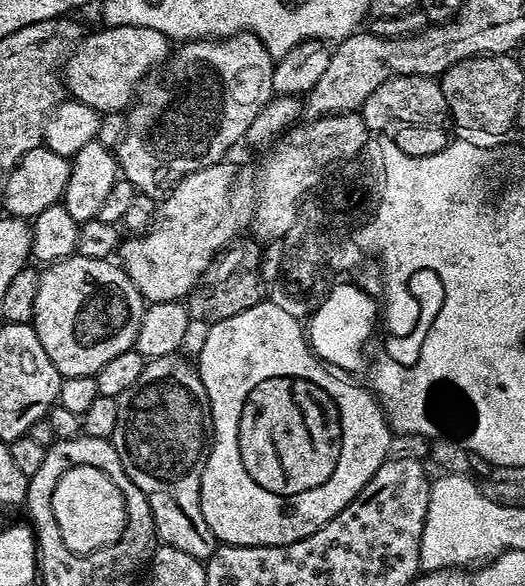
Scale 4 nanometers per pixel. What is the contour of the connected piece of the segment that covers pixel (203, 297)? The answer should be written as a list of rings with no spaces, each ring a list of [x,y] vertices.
[[[251,237],[240,238],[220,251],[186,297],[187,312],[192,320],[196,324],[210,325],[225,321],[225,317],[237,317],[237,313],[245,313],[245,309],[260,303],[265,288],[262,273],[264,252],[264,248]]]

